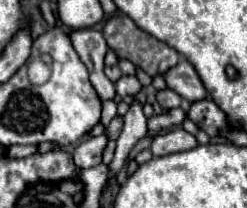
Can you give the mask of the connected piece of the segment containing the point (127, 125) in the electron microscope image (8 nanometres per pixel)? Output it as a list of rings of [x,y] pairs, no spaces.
[[[140,91],[136,95],[136,103],[130,105],[130,111],[124,115],[124,131],[120,133],[118,141],[116,141],[116,153],[114,153],[114,159],[112,163],[108,165],[110,169],[110,177],[116,177],[118,171],[124,167],[126,163],[126,157],[130,153],[130,149],[136,145],[136,141],[140,141],[148,127],[146,127],[146,117],[142,113],[142,107],[144,107],[144,91]]]

